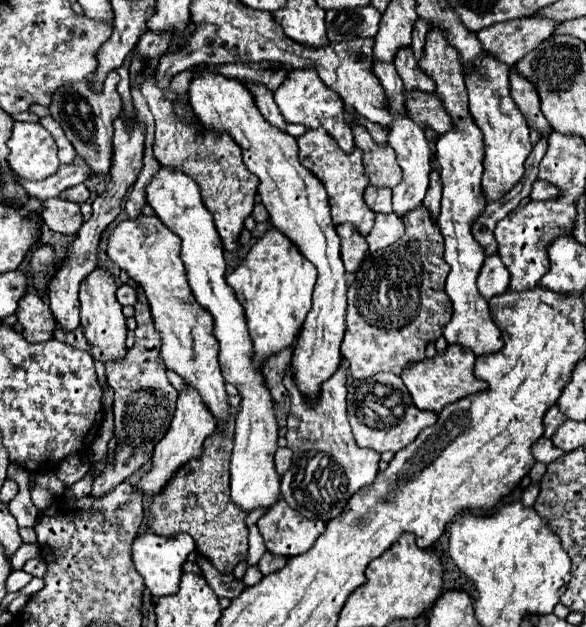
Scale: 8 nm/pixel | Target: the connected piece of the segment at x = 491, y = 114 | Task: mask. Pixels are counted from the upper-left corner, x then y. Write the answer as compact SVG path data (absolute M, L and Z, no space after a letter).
M483 56L475 64L475 72L471 72L465 78L467 94L469 94L469 112L483 132L483 144L485 144L485 172L483 172L483 194L487 204L501 200L517 182L521 180L525 172L525 160L531 152L529 142L529 126L515 106L515 102L509 96L509 66L491 58Z

